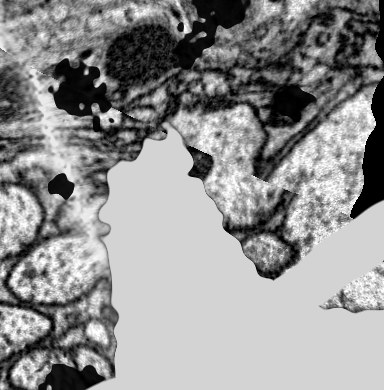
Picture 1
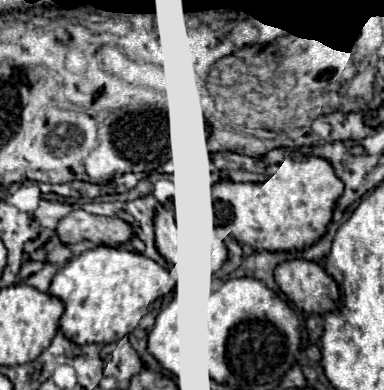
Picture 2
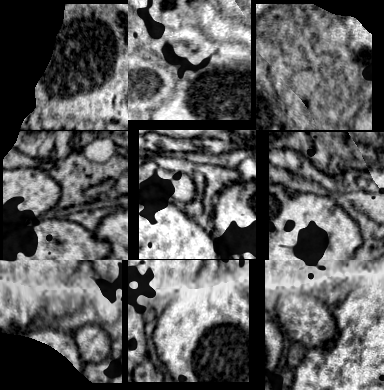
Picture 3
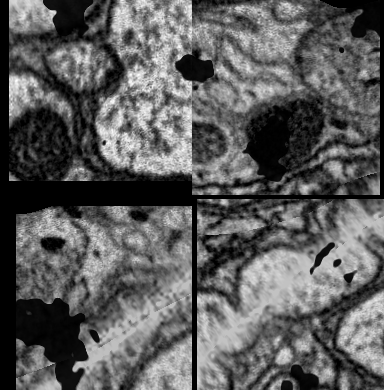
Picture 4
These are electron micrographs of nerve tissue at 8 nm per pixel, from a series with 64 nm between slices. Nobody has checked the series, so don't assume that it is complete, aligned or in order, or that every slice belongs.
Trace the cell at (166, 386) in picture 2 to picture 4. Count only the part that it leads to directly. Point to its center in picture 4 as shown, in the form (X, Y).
(349, 383)

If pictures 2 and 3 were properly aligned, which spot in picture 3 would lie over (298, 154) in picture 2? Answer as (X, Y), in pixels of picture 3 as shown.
(331, 198)

